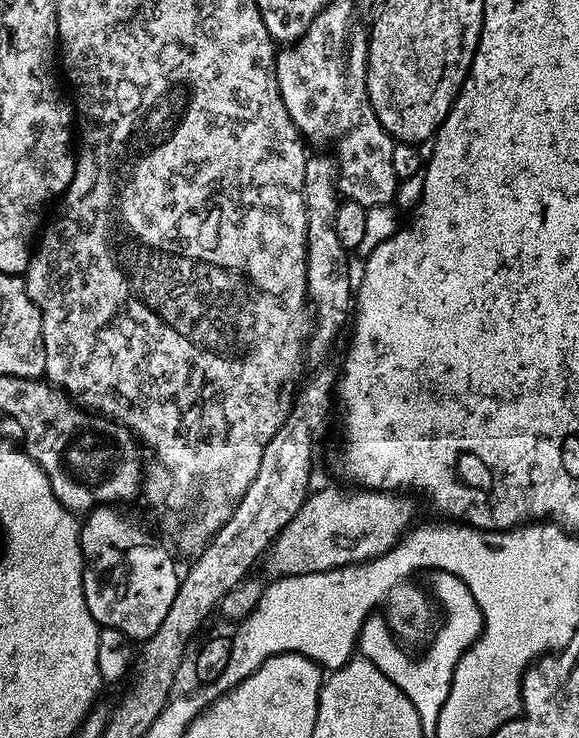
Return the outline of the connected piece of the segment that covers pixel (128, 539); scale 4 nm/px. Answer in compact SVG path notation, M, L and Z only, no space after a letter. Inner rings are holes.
M115 507L93 508L80 526L80 549L84 555L84 597L97 624L122 630L129 640L148 640L162 626L162 618L170 614L170 602L178 594L182 579L176 573L172 556L152 541L148 532L131 524Z

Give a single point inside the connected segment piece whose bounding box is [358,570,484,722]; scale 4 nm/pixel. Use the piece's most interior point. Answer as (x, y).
(426, 681)

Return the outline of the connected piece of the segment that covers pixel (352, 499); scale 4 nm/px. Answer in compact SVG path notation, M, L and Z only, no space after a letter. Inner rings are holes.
M324 488L321 492L313 491L309 495L302 510L290 518L290 522L267 550L269 577L314 574L373 560L386 554L386 550L394 547L401 536L409 531L413 523L411 495L352 491L356 492Z

